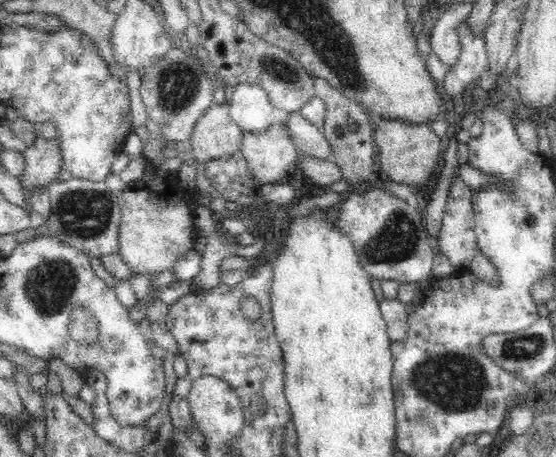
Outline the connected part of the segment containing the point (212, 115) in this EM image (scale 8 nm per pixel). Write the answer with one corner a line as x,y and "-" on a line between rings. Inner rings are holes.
214,103
197,120
189,146
200,163
228,158
240,149
244,131
233,121
230,106

